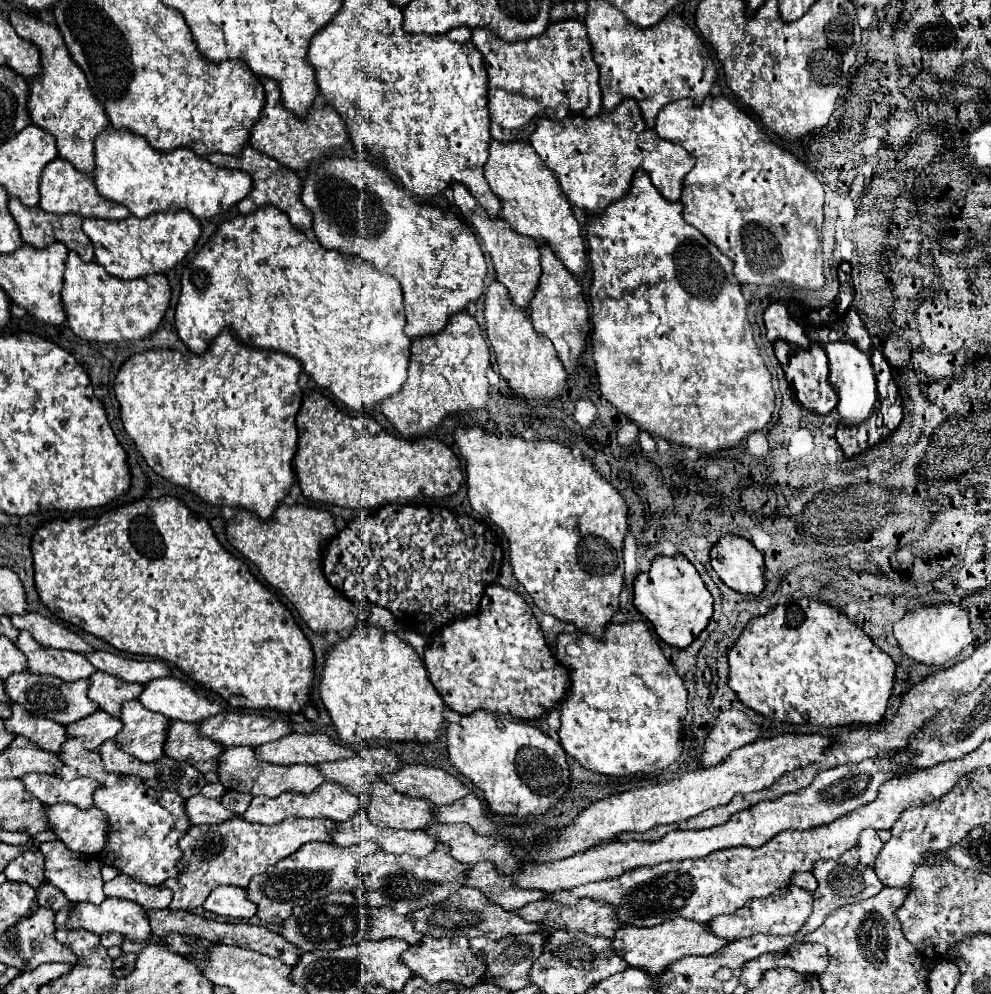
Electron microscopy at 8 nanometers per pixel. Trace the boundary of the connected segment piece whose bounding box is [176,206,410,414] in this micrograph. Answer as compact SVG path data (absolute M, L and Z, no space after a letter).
M264 206L260 210L256 210L252 216L238 216L230 222L224 222L218 232L212 236L212 240L196 254L196 258L186 266L186 270L182 272L182 294L178 300L178 308L176 308L176 316L178 316L178 336L180 340L188 346L188 350L192 354L202 354L208 350L210 342L218 336L220 328L228 328L232 330L232 334L240 340L240 344L248 346L248 348L260 348L260 350L274 350L274 352L282 352L288 354L292 358L296 358L304 372L324 390L328 390L334 398L338 398L342 404L346 404L350 410L368 414L376 404L380 404L382 400L386 400L388 396L394 396L400 392L402 384L406 382L408 366L410 360L410 340L404 334L404 326L406 326L406 308L404 308L404 298L402 298L402 288L400 284L386 274L376 272L368 262L362 260L348 260L344 258L340 252L336 250L324 250L316 240L310 240L304 232L296 230L288 216L284 212L280 212L274 206Z

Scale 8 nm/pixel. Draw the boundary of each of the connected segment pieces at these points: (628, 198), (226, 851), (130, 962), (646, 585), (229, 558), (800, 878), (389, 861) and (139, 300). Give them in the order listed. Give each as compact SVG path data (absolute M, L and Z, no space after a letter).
M640 170L634 174L632 188L622 200L612 204L612 208L606 208L602 216L590 216L586 238L588 238L588 256L590 256L590 266L592 266L592 288L590 288L592 336L590 338L592 338L592 350L594 350L596 372L598 372L602 396L622 416L632 420L642 432L648 432L652 436L664 438L668 442L674 442L686 448L696 448L698 452L706 456L734 448L748 434L764 430L774 412L774 390L770 384L770 372L752 338L752 326L746 316L746 300L740 292L740 284L736 282L732 274L734 264L728 256L724 256L712 242L708 242L696 228L692 228L682 218L682 204L664 200L664 196L650 182L650 176L644 170Z
M232 818L224 824L202 824L190 826L190 830L180 838L178 848L182 850L182 858L176 864L180 874L172 880L166 880L158 888L172 890L170 910L196 910L204 904L208 894L216 886L240 886L246 888L254 874L266 872L278 860L290 856L306 842L330 842L332 820L320 818L288 818L280 824L264 826L250 824L244 818Z
M124 952L120 958L114 960L114 976L128 976L134 970L136 964L136 954Z
M656 556L646 574L634 580L634 606L654 626L654 632L674 648L688 648L712 618L712 596L696 568L684 556Z
M160 498L160 500L138 500L118 508L116 512L108 512L96 518L72 518L72 520L52 520L36 530L32 538L32 556L34 556L34 582L42 604L60 620L70 622L82 628L88 634L112 644L118 650L140 654L140 656L158 656L162 660L172 662L184 674L188 674L194 682L202 684L206 690L222 696L228 705L233 708L270 708L284 714L300 712L302 706L310 702L312 682L314 682L314 652L312 644L306 640L290 610L272 594L266 586L262 586L248 570L244 560L236 560L230 552L226 552L220 542L216 540L208 520L190 512L180 500L176 498Z
M804 872L804 874L794 874L794 876L792 876L792 884L800 886L800 888L808 888L808 890L816 890L818 887L816 878L814 878L810 872Z
M440 844L434 852L424 858L414 858L408 854L396 856L386 852L376 852L366 858L364 866L360 868L362 886L356 888L356 896L368 902L370 906L388 906L396 914L408 914L412 910L424 908L428 904L440 902L456 892L464 884L466 864L456 862L448 856L448 846Z
M70 252L64 272L62 302L68 316L68 326L76 336L104 344L134 342L152 336L160 326L170 304L170 286L164 274L124 282L116 276L108 276L96 262L86 264L76 252Z

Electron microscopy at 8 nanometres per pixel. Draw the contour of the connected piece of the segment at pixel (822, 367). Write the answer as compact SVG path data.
M776 342L774 352L786 374L790 388L796 392L798 402L804 408L810 408L810 412L816 412L820 416L826 416L828 412L832 412L836 406L836 392L828 384L828 358L824 356L824 348L820 344L812 344L808 350L804 350L804 348L796 348L794 344Z

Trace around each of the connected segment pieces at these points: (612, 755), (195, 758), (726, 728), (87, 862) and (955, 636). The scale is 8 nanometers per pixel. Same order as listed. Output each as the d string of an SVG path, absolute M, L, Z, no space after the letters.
M644 622L608 624L602 640L586 632L564 632L556 642L556 660L568 670L572 690L560 704L560 744L566 754L596 774L634 776L664 770L682 754L682 716L686 716L686 688L674 666L662 654Z
M176 722L168 724L168 736L164 744L164 754L174 760L188 760L200 772L216 772L218 756L224 750L222 744L216 744L210 738L200 736L198 724Z
M728 710L718 716L716 724L706 738L704 754L700 758L702 766L714 766L722 762L732 750L742 748L758 738L760 726L750 722L742 712Z
M60 840L54 842L42 842L40 852L44 852L44 878L58 886L68 900L72 902L92 902L100 904L106 896L102 892L102 876L100 876L100 864L94 856L84 856L82 852L72 852L70 848L64 848Z
M938 604L920 612L906 612L900 622L894 624L894 638L904 654L920 664L942 666L954 660L964 646L972 642L972 630L968 626L968 612L956 604Z

